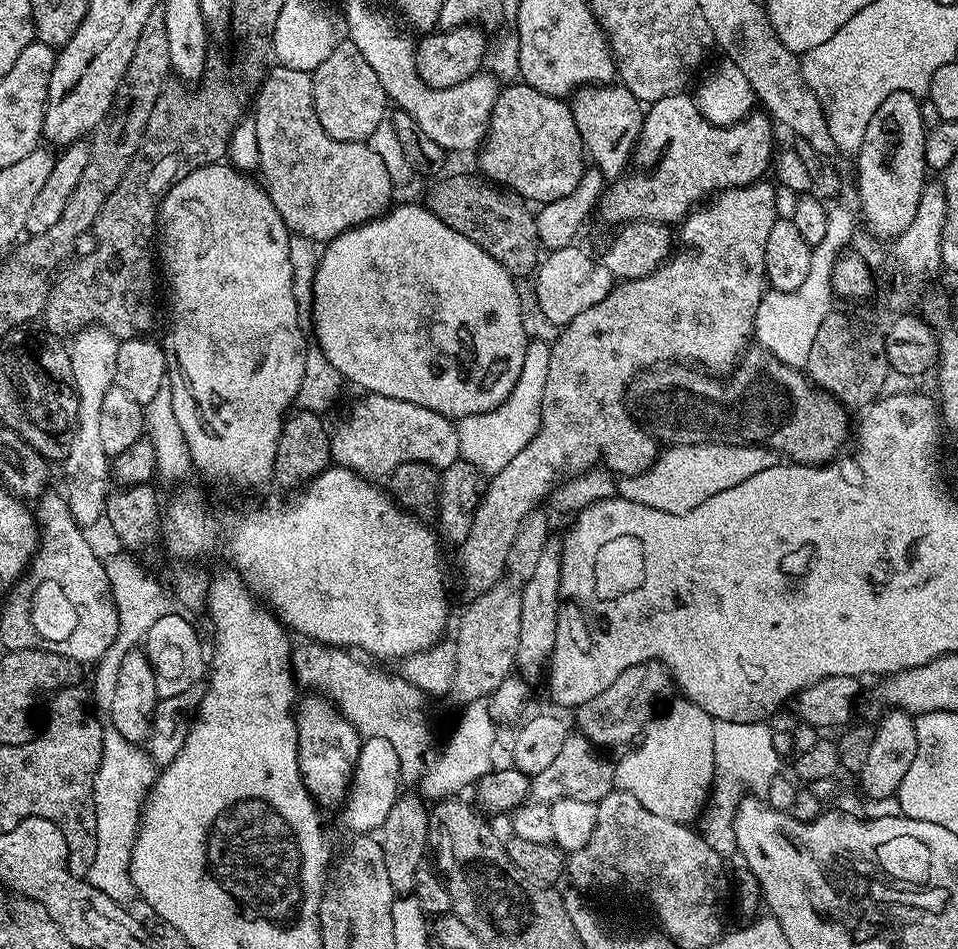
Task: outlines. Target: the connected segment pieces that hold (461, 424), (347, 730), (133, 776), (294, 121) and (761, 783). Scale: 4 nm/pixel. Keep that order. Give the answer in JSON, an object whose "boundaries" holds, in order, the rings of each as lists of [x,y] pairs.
{"boundaries":[[[[529,339],[526,358],[522,362],[522,374],[518,374],[518,382],[506,398],[489,412],[479,412],[473,416],[462,418],[456,424],[461,457],[470,462],[482,474],[491,474],[502,470],[513,458],[538,434],[542,418],[542,390],[546,390],[546,374],[550,374],[550,344],[546,339]]],[[[308,694],[298,704],[295,713],[298,738],[298,766],[313,800],[325,809],[345,803],[354,779],[356,763],[360,761],[362,737],[350,721],[337,711],[335,704],[324,694]]],[[[107,727],[103,736],[102,762],[99,764],[98,773],[94,780],[94,806],[97,819],[97,853],[94,863],[90,866],[87,874],[88,883],[104,894],[114,898],[119,904],[129,903],[129,899],[135,897],[136,891],[133,886],[130,864],[132,862],[133,845],[136,842],[137,830],[140,826],[140,813],[143,812],[143,804],[147,799],[147,792],[155,784],[158,775],[158,766],[148,755],[147,751],[141,750],[137,745],[129,743],[122,738],[122,734],[116,728]]],[[[276,66],[265,75],[262,83],[259,85],[258,91],[254,96],[254,108],[256,104],[256,117],[254,123],[256,126],[256,133],[258,134],[258,154],[260,155],[260,166],[258,169],[259,175],[264,175],[262,179],[263,187],[268,193],[268,197],[274,202],[274,206],[278,210],[278,214],[282,214],[282,222],[286,222],[289,233],[300,236],[305,236],[308,240],[321,240],[327,242],[333,240],[334,237],[340,236],[346,230],[357,228],[360,224],[365,224],[368,220],[374,220],[377,216],[384,215],[393,207],[394,199],[392,200],[392,188],[394,188],[394,181],[391,174],[387,170],[386,162],[379,157],[371,149],[368,142],[361,142],[355,140],[354,142],[342,142],[330,138],[330,134],[326,134],[326,130],[322,130],[322,122],[318,122],[318,114],[314,110],[314,98],[312,97],[312,73],[303,72],[302,70],[290,70],[283,66]]],[[[714,720],[714,764],[712,791],[701,817],[699,831],[704,841],[717,853],[730,856],[735,853],[736,834],[734,822],[736,810],[745,792],[764,794],[771,782],[781,773],[782,757],[775,751],[772,741],[773,727],[765,721],[758,723],[729,722]]]]}

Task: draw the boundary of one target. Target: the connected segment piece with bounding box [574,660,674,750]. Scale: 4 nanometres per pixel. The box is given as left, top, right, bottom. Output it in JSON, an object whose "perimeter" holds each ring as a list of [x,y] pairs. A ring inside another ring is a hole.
{"perimeter":[[[660,661],[638,662],[638,666],[622,670],[622,674],[618,674],[618,678],[614,678],[614,682],[610,682],[610,686],[606,686],[606,690],[598,694],[598,698],[590,698],[590,702],[580,704],[574,709],[576,724],[580,727],[577,728],[579,735],[586,737],[591,744],[599,745],[601,749],[608,747],[627,749],[635,745],[644,735],[644,729],[648,727],[657,711],[655,708],[671,692],[674,692],[672,676]],[[596,732],[608,732],[608,736],[600,740]]]}

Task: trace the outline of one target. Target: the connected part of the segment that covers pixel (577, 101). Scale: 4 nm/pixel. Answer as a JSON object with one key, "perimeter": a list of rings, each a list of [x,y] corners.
{"perimeter":[[[604,82],[599,86],[577,88],[571,97],[570,107],[578,126],[578,134],[584,143],[584,151],[591,163],[600,169],[605,178],[625,175],[629,167],[628,159],[633,159],[644,121],[645,109],[641,101],[636,100],[623,83]]]}

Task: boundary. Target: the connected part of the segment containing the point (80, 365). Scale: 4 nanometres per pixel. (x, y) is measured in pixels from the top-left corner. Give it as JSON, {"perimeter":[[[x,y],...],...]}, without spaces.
{"perimeter":[[[89,326],[71,337],[68,348],[68,357],[72,363],[72,382],[78,394],[78,414],[68,445],[68,457],[62,461],[62,468],[64,480],[68,483],[66,499],[70,514],[84,530],[105,519],[104,503],[108,501],[110,485],[113,483],[110,457],[106,454],[106,446],[102,446],[98,420],[102,418],[102,400],[116,382],[119,345],[120,341],[111,332],[99,326]]]}

